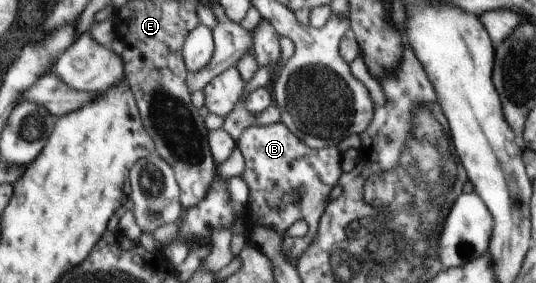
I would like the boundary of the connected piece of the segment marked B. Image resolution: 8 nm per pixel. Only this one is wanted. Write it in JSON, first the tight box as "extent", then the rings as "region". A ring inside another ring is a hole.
{"extent":[237,122,343,264],"region":[[[282,122],[245,128],[237,140],[237,147],[245,158],[245,169],[240,176],[249,187],[247,210],[242,218],[245,236],[258,227],[275,230],[280,235],[282,256],[296,264],[317,236],[319,220],[331,200],[330,192],[343,173],[342,153],[333,146],[310,148]],[[300,219],[308,223],[308,232],[302,237],[283,236]]]}

